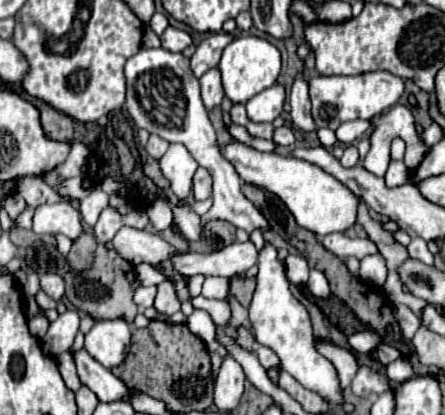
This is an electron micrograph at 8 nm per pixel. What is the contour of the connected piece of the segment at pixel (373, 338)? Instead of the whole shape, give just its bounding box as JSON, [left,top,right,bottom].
[348,330,380,352]

